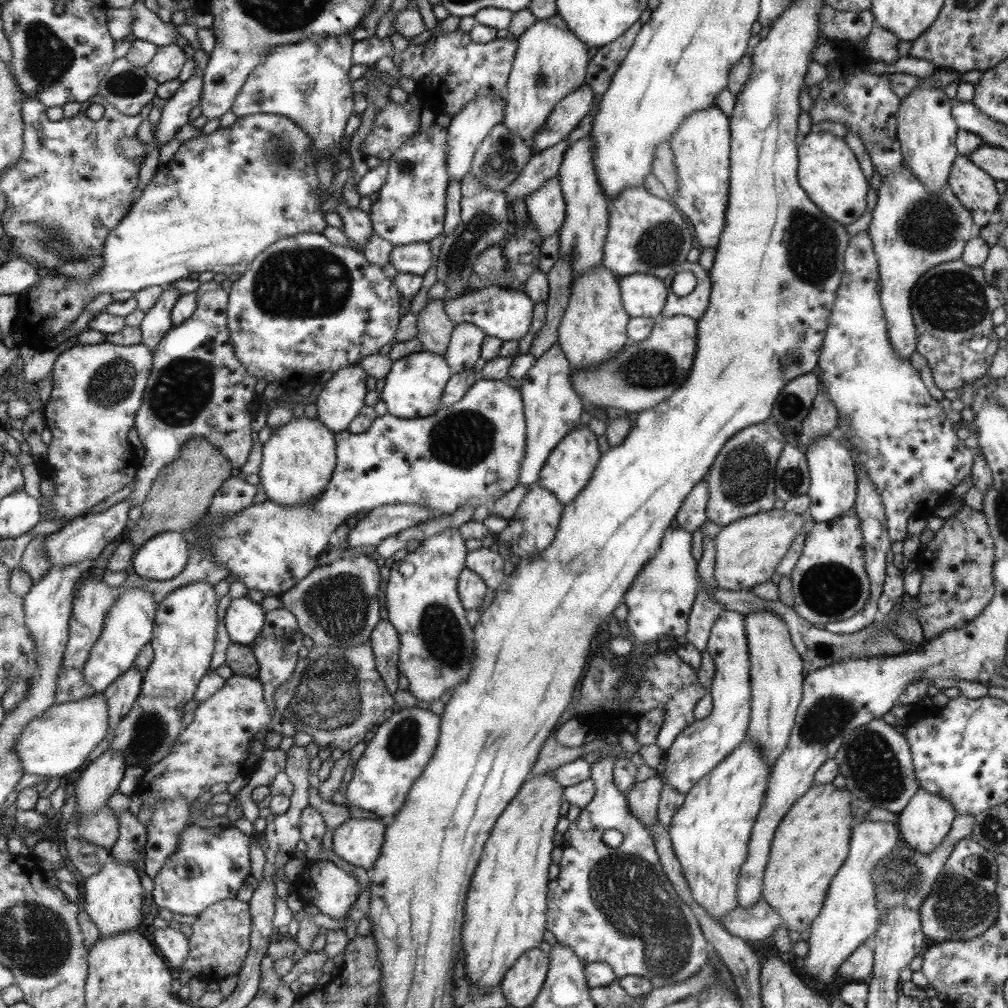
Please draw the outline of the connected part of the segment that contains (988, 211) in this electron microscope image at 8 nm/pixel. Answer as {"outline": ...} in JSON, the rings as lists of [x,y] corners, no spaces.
{"outline":[[[958,155],[947,182],[964,206],[972,212],[974,234],[996,218],[1000,203],[995,177],[984,172],[968,156]]]}

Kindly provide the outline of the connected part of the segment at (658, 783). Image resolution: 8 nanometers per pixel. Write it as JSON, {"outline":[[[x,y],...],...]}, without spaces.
{"outline":[[[659,774],[638,782],[628,794],[630,810],[650,829],[658,816],[660,795],[664,780]]]}

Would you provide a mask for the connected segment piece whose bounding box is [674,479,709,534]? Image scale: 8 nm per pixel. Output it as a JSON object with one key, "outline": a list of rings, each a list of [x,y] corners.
{"outline":[[[706,479],[700,480],[683,502],[683,506],[679,508],[679,512],[674,520],[675,526],[686,529],[687,532],[692,534],[696,530],[701,529],[707,519],[708,497],[708,483],[706,483]]]}

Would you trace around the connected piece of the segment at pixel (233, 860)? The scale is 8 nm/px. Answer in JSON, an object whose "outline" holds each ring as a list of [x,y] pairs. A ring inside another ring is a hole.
{"outline":[[[188,825],[179,838],[176,852],[168,858],[162,871],[153,879],[155,906],[174,914],[198,918],[212,904],[236,898],[242,882],[250,877],[250,835],[242,829]]]}

